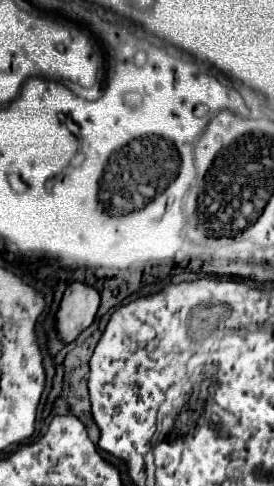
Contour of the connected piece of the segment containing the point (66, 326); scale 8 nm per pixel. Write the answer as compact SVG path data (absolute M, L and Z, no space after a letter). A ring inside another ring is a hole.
M73 282L67 286L59 310L55 314L55 330L65 344L71 344L95 318L99 308L99 292L87 284Z

